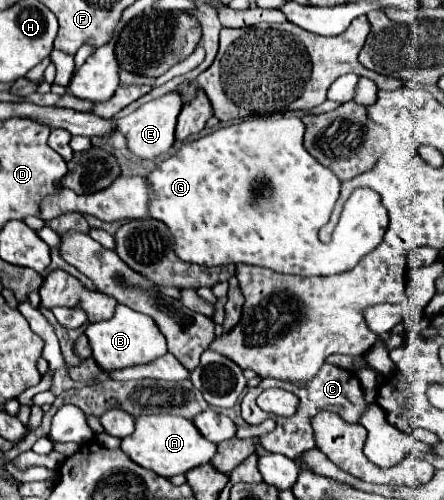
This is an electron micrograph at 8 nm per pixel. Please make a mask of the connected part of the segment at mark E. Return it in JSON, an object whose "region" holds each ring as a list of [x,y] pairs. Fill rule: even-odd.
{"region":[[[170,92],[170,94],[164,94],[162,98],[156,98],[140,106],[136,112],[124,118],[112,118],[112,124],[116,126],[116,130],[120,130],[126,136],[128,148],[132,154],[136,154],[142,160],[156,160],[174,146],[174,128],[176,128],[176,118],[180,110],[182,110],[182,98]]]}

